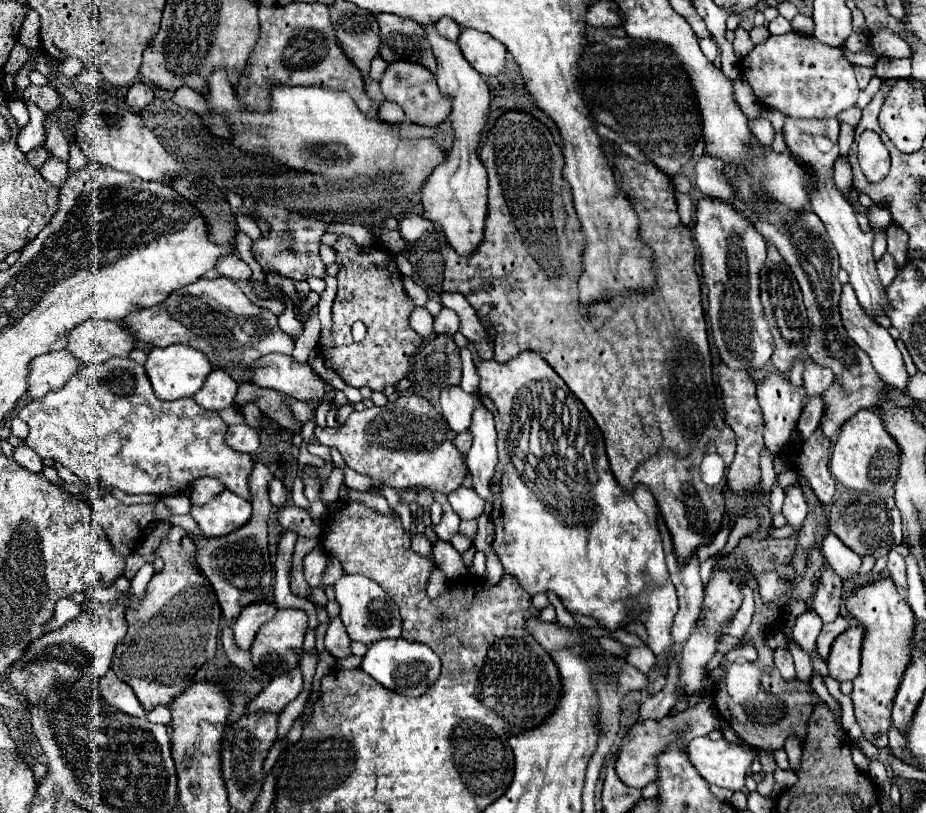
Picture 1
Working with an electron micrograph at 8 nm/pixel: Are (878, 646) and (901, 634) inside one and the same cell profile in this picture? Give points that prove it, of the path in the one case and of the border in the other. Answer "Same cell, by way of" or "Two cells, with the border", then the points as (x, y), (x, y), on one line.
Same cell, by way of (891, 641)

